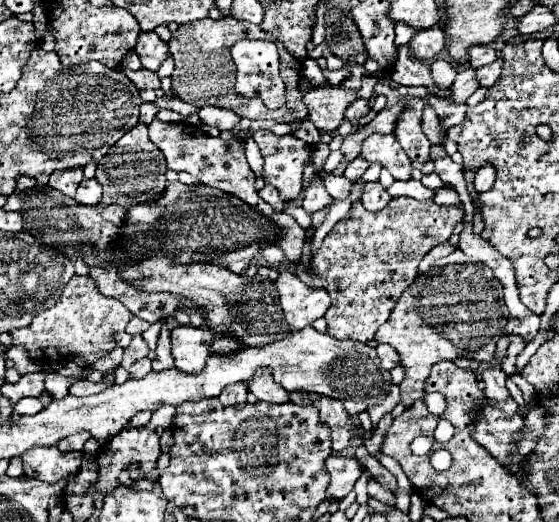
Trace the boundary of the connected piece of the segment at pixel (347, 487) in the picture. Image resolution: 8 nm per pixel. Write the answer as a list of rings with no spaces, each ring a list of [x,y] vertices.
[[[331,454],[325,462],[325,472],[329,474],[331,482],[325,492],[327,500],[343,500],[355,486],[361,476],[361,466],[355,458],[343,458]]]

